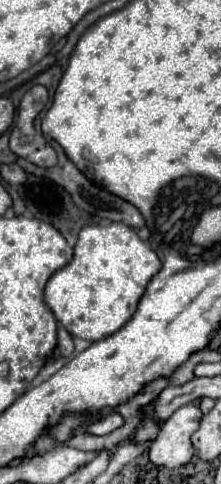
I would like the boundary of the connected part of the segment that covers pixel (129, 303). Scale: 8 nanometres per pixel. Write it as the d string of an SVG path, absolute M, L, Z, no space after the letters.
M112 221L85 225L79 233L73 261L47 281L45 303L71 335L99 341L131 319L147 283L159 269L159 257L131 227Z

